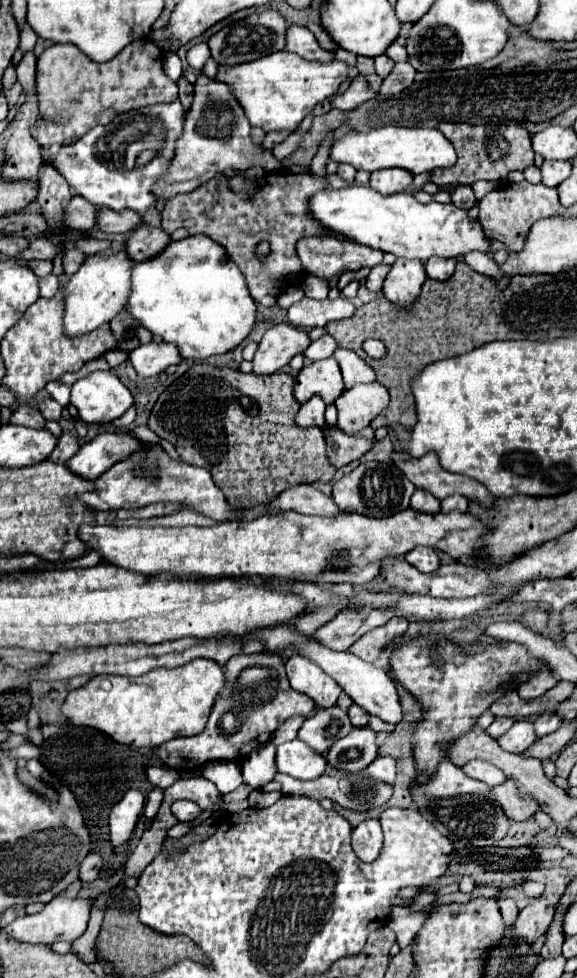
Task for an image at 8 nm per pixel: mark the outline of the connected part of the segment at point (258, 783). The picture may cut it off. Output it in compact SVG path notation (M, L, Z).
M272 741L264 743L262 747L256 747L242 763L244 783L254 787L254 789L260 789L266 783L270 783L276 773L278 773L278 769L276 769L276 745Z

